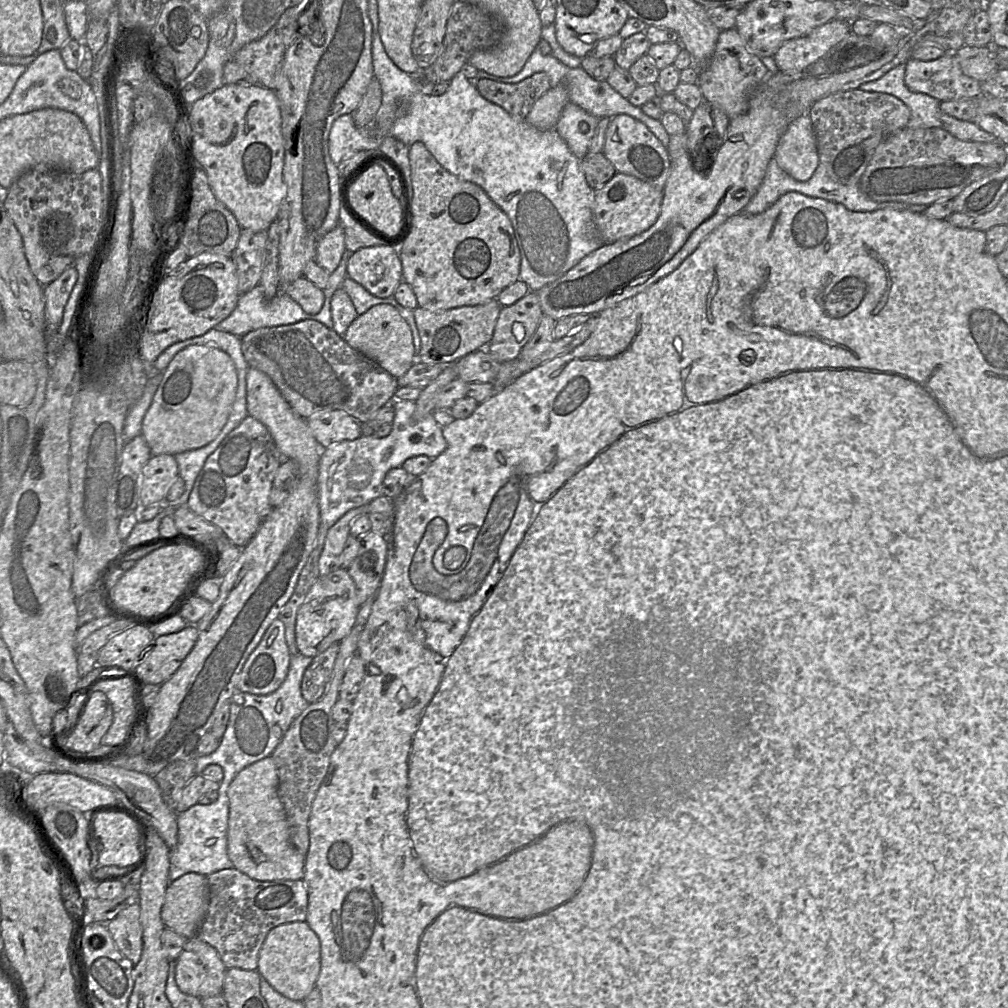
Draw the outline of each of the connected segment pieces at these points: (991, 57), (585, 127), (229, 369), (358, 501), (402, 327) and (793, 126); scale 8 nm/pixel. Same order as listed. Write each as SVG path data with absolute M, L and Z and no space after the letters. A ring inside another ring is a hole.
M994 44L985 47L964 45L954 52L954 56L965 75L983 82L998 70L995 61L996 47L1000 46Z
M569 102L563 108L555 129L570 151L582 160L589 152L590 141L599 120L580 106Z
M206 345L180 350L165 369L143 419L142 435L152 455L174 455L210 443L228 420L237 386L236 367L226 352Z
M393 397L395 416L392 430L386 437L361 436L354 440L344 440L322 449L317 478L317 497L320 511L320 523L333 526L345 513L353 508L365 505L383 495L383 481L387 472L401 467L409 458L425 455L434 459L447 447L442 428L432 413L422 420L413 419L415 401L399 400Z
M377 304L358 315L343 339L354 349L376 361L395 378L403 376L415 363L411 329L398 310L390 304Z
M808 113L789 124L777 144L774 159L794 180L805 182L811 178L819 165L819 157Z

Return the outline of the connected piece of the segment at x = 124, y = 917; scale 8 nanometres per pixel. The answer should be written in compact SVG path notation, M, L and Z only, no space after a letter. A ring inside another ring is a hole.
M139 904L123 909L106 927L117 949L135 966L141 958L143 948Z

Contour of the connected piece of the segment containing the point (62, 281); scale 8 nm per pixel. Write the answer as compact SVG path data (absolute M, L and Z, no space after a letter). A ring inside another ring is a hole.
M68 267L62 274L44 286L45 322L49 330L57 330L64 312L65 305L76 284L78 273L75 267Z

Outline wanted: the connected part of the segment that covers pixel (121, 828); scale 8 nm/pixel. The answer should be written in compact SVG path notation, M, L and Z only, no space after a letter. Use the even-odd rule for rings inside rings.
M107 810L94 819L95 844L88 843L99 865L127 866L144 856L142 825L125 812Z

